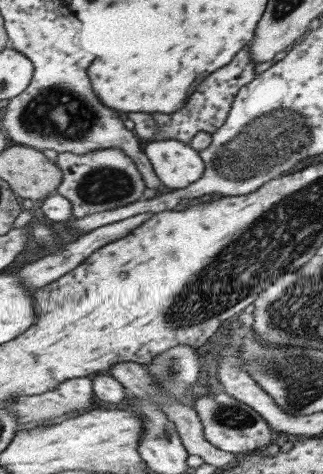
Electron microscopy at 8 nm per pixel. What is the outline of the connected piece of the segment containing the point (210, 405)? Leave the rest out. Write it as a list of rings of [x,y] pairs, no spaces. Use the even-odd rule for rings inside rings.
[[[224,390],[215,395],[206,393],[195,404],[195,409],[205,426],[207,440],[221,450],[238,453],[240,455],[263,450],[270,446],[272,427],[255,408],[239,401]]]

